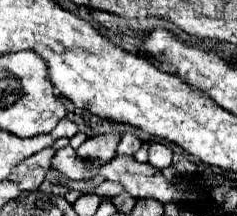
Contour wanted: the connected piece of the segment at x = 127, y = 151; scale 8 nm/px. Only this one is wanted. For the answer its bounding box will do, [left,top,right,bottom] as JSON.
[115,133,141,155]

